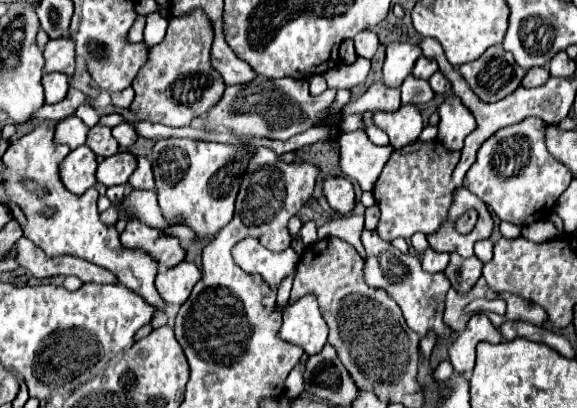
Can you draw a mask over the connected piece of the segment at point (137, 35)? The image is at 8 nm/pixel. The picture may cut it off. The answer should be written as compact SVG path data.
M138 16L128 32L128 42L142 42L142 30L144 30L144 16Z

